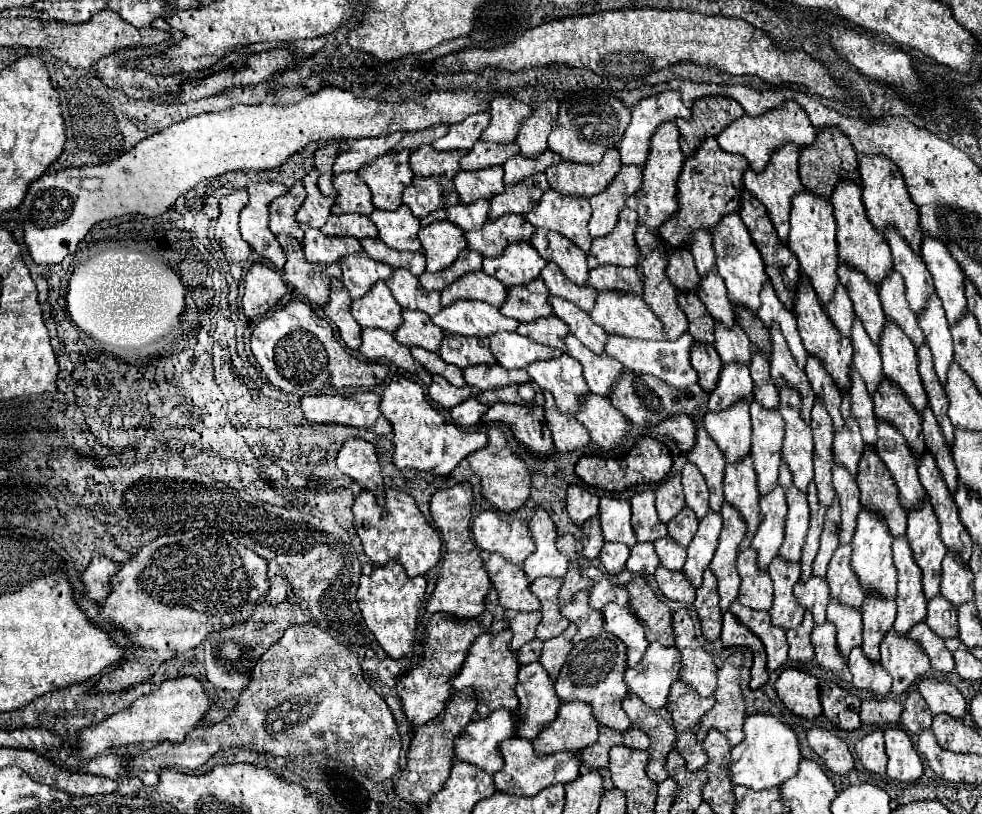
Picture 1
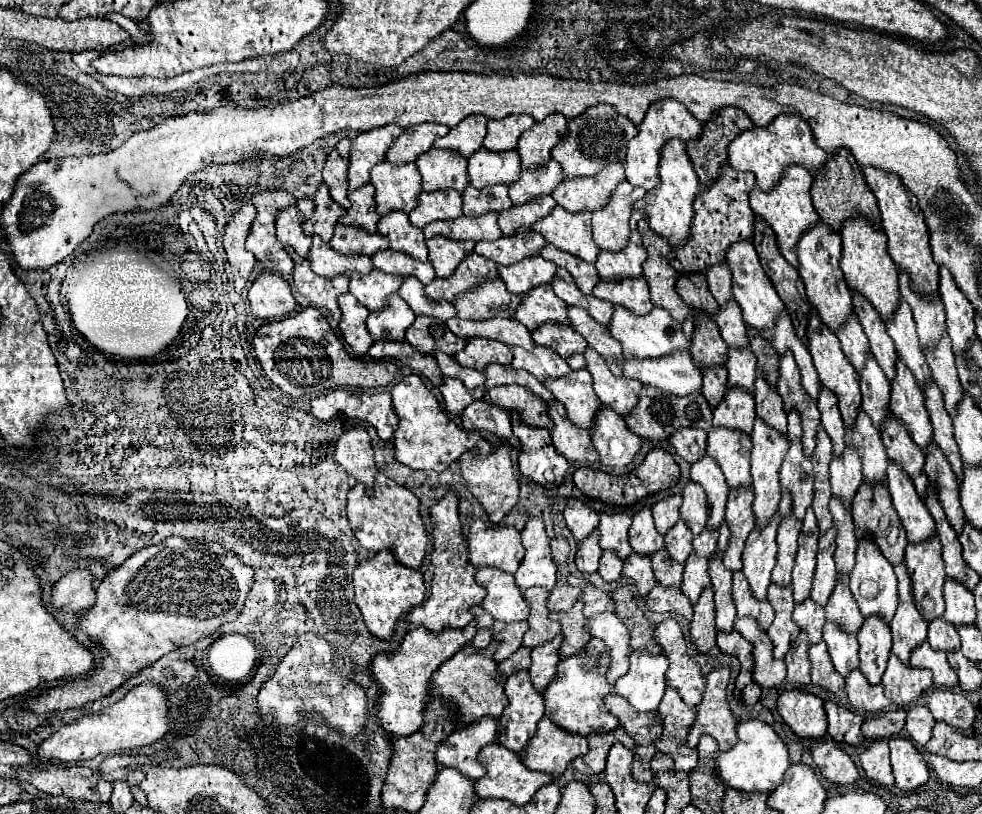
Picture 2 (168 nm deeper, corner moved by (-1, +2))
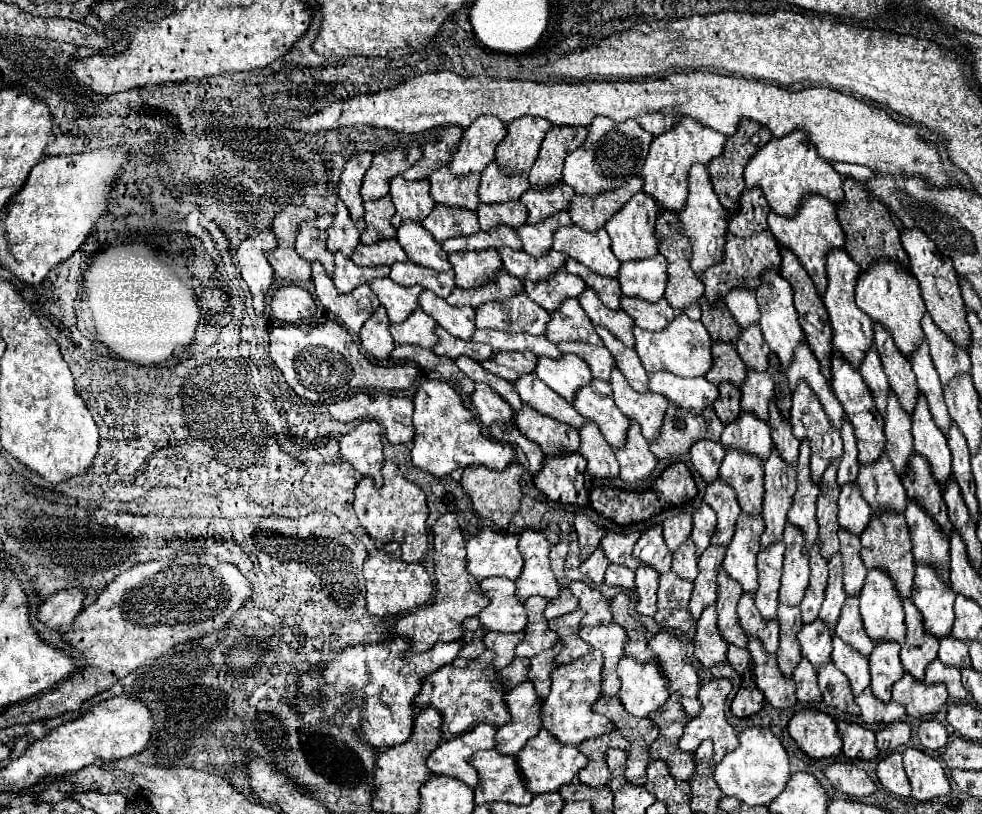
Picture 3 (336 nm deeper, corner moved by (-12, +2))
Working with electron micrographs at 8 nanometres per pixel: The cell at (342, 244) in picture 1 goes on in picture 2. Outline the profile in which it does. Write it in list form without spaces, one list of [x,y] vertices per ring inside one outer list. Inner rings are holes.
[[[312,236],[310,250],[310,266],[318,276],[332,278],[346,272],[368,274],[374,266],[368,256],[336,256],[328,244],[324,244],[318,236]]]

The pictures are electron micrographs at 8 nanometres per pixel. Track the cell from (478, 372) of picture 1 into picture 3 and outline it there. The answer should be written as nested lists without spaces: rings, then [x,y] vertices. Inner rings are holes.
[[[533,372],[527,376],[521,376],[519,380],[513,382],[517,394],[521,400],[529,406],[533,406],[537,412],[551,416],[559,422],[565,422],[573,428],[581,428],[585,418],[573,408],[571,402],[563,400],[557,392],[553,392],[547,384],[543,384]]]

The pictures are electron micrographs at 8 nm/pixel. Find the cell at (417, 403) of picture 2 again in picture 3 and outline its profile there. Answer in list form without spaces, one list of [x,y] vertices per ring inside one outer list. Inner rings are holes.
[[[425,380],[415,398],[413,398],[413,464],[433,476],[447,476],[457,468],[465,468],[471,464],[483,464],[493,470],[503,470],[515,458],[515,452],[509,444],[489,440],[481,434],[481,428],[475,416],[463,406],[459,394],[441,380]]]

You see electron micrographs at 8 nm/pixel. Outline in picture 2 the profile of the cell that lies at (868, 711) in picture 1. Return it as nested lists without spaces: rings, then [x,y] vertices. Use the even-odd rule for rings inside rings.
[[[902,708],[890,710],[890,712],[880,712],[862,724],[862,734],[870,740],[880,740],[880,738],[892,738],[904,728],[906,712]]]

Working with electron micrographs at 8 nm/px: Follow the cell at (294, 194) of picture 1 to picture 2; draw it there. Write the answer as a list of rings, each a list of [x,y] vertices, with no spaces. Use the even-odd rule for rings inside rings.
[[[303,198],[297,201],[296,206],[284,208],[276,220],[278,240],[282,242],[282,246],[294,248],[302,258],[308,258],[312,244],[312,238],[302,232],[302,222],[312,216],[313,210],[314,202]]]

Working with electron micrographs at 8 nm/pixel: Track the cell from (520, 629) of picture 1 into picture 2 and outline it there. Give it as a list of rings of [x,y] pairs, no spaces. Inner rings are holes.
[[[496,620],[496,622],[490,626],[490,630],[492,630],[492,638],[500,642],[498,648],[496,648],[496,652],[494,652],[494,660],[496,660],[496,662],[502,662],[504,658],[508,658],[510,654],[514,654],[514,652],[520,648],[522,636],[524,636],[524,632],[528,630],[528,622],[524,620],[524,622],[504,624],[504,622],[498,622],[498,620]]]

